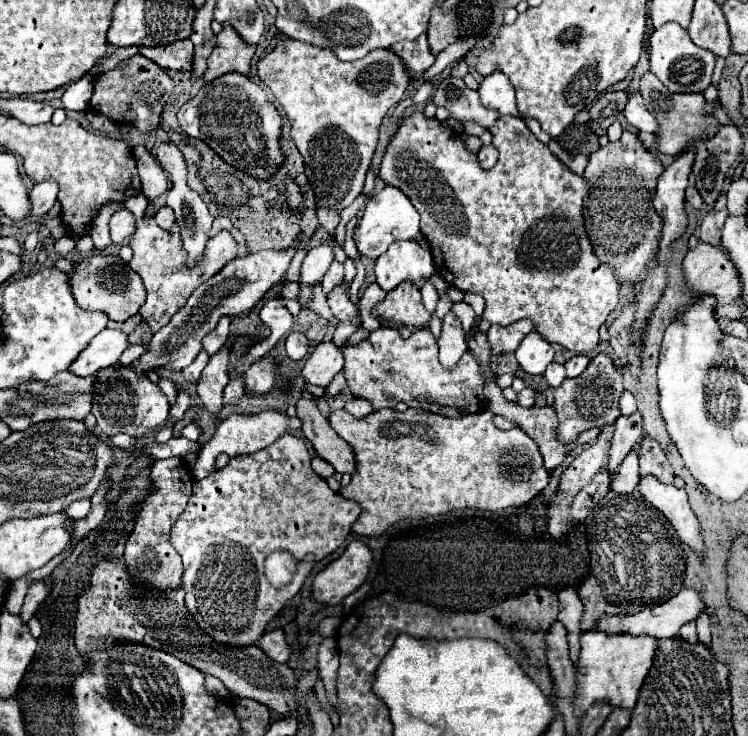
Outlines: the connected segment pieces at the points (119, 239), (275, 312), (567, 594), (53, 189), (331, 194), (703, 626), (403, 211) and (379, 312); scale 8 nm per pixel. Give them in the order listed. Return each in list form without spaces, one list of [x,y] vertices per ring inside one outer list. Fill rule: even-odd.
[[[120,208],[112,214],[110,222],[110,236],[112,236],[112,242],[114,244],[124,244],[136,230],[136,220],[134,220],[134,214],[126,208]]]
[[[272,298],[268,302],[264,302],[264,306],[258,312],[260,320],[270,328],[270,336],[260,344],[260,350],[266,354],[272,350],[272,346],[276,346],[276,342],[288,334],[292,330],[292,322],[294,316],[282,306],[282,302],[278,298]]]
[[[570,586],[562,588],[558,592],[558,620],[568,628],[570,656],[574,656],[574,650],[580,650],[578,624],[580,624],[582,612],[584,612],[584,608],[578,598],[577,590]]]
[[[48,178],[42,182],[36,182],[30,190],[30,200],[32,200],[32,210],[46,210],[46,214],[50,212],[50,208],[56,204],[56,196],[58,196],[58,182]]]
[[[290,38],[278,42],[278,46],[258,62],[258,76],[274,92],[274,96],[288,114],[288,120],[292,124],[290,136],[298,146],[300,154],[304,156],[306,176],[314,186],[320,224],[334,236],[334,230],[340,222],[340,212],[348,204],[352,204],[364,188],[364,178],[378,142],[380,122],[386,112],[402,100],[412,76],[404,66],[402,58],[388,48],[372,50],[370,54],[366,54],[366,58],[356,62],[342,62],[332,50],[310,46],[306,42]]]
[[[700,614],[696,626],[698,626],[698,638],[700,638],[700,642],[704,646],[710,646],[712,636],[710,636],[710,620],[708,620],[708,614]]]
[[[384,186],[378,194],[370,196],[364,208],[364,216],[360,218],[358,226],[354,228],[354,244],[362,256],[378,258],[394,240],[412,240],[420,232],[420,214],[414,210],[412,202],[398,192],[394,186]]]
[[[402,282],[398,288],[386,294],[382,302],[378,302],[372,310],[376,318],[386,318],[394,324],[406,324],[424,328],[428,326],[430,312],[422,304],[420,288],[412,282]]]

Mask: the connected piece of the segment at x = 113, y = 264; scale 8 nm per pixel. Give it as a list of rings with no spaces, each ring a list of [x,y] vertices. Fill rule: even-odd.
[[[76,256],[74,272],[68,274],[68,284],[72,288],[74,300],[84,310],[100,310],[114,322],[126,322],[138,314],[140,306],[146,300],[146,288],[142,278],[130,270],[118,256]]]

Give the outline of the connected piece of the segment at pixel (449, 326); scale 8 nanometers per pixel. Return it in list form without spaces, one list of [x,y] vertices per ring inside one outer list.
[[[448,312],[442,318],[442,334],[438,346],[440,346],[440,362],[446,368],[454,368],[456,362],[462,358],[462,354],[468,350],[462,322],[454,316],[454,312]]]

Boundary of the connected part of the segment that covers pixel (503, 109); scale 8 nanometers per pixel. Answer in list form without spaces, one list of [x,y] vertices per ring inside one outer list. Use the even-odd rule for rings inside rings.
[[[504,74],[486,76],[478,90],[482,104],[490,110],[496,110],[500,116],[520,116],[514,100],[514,88]]]

